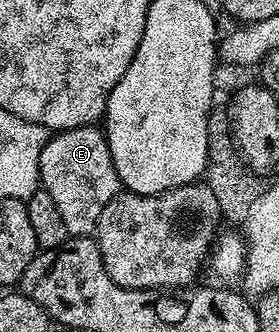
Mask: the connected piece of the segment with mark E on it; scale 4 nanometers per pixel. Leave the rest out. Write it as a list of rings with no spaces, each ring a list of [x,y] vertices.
[[[80,126],[54,133],[39,152],[40,189],[47,191],[59,207],[70,236],[89,236],[96,231],[103,208],[122,189],[104,129]]]

